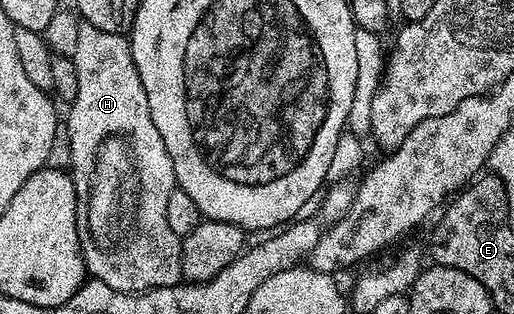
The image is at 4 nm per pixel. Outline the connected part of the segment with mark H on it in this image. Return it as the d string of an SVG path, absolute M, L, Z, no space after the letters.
M81 26L78 33L78 45L71 57L71 61L76 70L78 85L76 86L75 95L70 100L72 108L68 111L68 139L72 142L68 147L68 155L74 162L84 163L88 159L88 147L90 150L97 151L100 154L100 175L94 176L92 184L88 187L88 231L96 238L96 247L85 246L83 248L82 254L87 274L93 279L101 279L106 285L110 285L110 289L115 291L139 293L152 291L155 287L175 287L182 279L180 273L182 239L181 236L174 233L174 229L170 229L170 225L166 225L166 201L169 199L170 193L177 190L178 184L174 173L174 165L170 161L170 153L166 153L166 145L150 117L150 105L146 101L146 89L138 77L138 69L132 60L132 48L129 40L124 35L108 33L97 27Z

